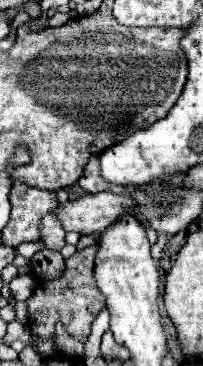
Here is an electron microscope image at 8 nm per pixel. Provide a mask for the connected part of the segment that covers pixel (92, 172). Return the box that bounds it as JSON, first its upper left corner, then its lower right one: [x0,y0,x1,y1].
[79,156,123,194]

